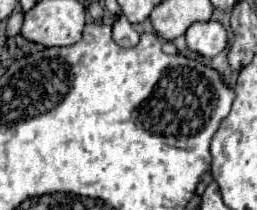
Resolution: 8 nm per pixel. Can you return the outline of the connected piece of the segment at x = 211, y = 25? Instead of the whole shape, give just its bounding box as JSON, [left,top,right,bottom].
[186,20,228,58]

